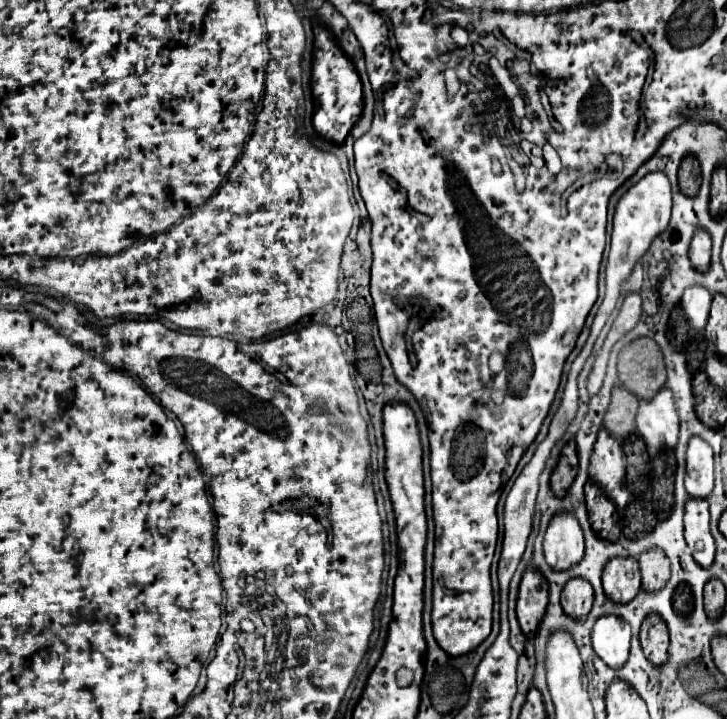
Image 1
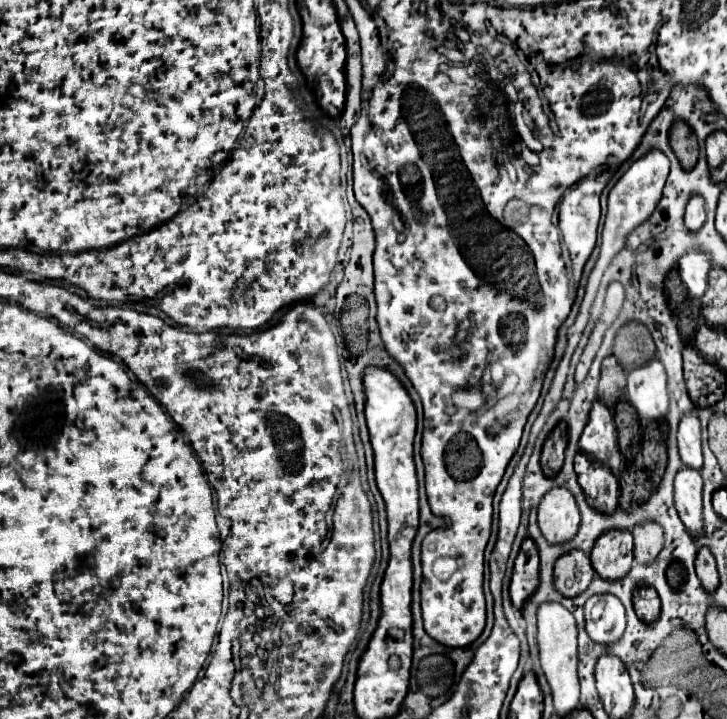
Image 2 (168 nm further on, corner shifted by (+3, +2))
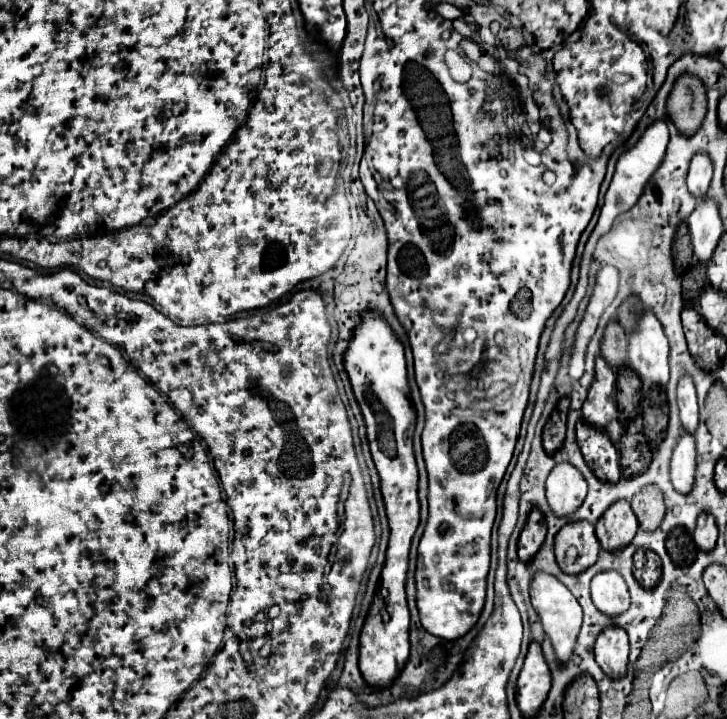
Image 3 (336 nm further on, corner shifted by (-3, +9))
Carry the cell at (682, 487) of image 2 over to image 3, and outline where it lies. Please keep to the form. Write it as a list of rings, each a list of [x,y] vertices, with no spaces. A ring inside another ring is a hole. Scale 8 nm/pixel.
[[[682,431],[670,459],[670,477],[672,477],[674,489],[680,493],[688,493],[694,483],[694,473],[696,473],[694,435]]]

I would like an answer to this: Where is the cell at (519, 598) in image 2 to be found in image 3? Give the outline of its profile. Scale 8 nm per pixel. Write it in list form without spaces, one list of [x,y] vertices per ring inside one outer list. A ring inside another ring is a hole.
[[[532,507],[528,521],[526,521],[526,527],[522,529],[520,539],[518,539],[518,557],[522,561],[528,561],[530,557],[534,557],[534,553],[544,543],[544,535],[546,535],[544,515],[540,513],[540,509]]]

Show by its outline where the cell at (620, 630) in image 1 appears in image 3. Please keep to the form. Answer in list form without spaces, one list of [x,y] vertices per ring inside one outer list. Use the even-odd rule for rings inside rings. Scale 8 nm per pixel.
[[[600,571],[592,579],[592,601],[608,617],[616,617],[630,607],[628,587],[616,571]]]

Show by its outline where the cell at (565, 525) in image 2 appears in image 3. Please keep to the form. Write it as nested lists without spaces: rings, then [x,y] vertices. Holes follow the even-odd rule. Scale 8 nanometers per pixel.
[[[558,463],[546,481],[546,497],[558,517],[574,513],[586,497],[586,481],[572,463]]]

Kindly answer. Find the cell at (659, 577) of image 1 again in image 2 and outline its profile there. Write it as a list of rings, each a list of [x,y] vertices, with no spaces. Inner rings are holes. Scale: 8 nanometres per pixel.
[[[654,522],[636,526],[632,530],[634,536],[634,558],[638,564],[650,564],[650,560],[658,558],[658,552],[662,550],[664,544],[664,534],[662,528]]]

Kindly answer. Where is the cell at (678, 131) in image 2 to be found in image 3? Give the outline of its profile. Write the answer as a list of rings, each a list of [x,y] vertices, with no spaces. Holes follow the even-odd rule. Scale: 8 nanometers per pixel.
[[[680,75],[668,95],[666,113],[684,135],[694,135],[706,115],[706,87],[694,75]]]

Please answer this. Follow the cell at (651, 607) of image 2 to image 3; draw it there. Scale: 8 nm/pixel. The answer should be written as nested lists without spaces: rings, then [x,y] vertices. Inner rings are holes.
[[[638,549],[634,553],[634,577],[644,589],[652,589],[662,575],[660,557],[648,549]]]

